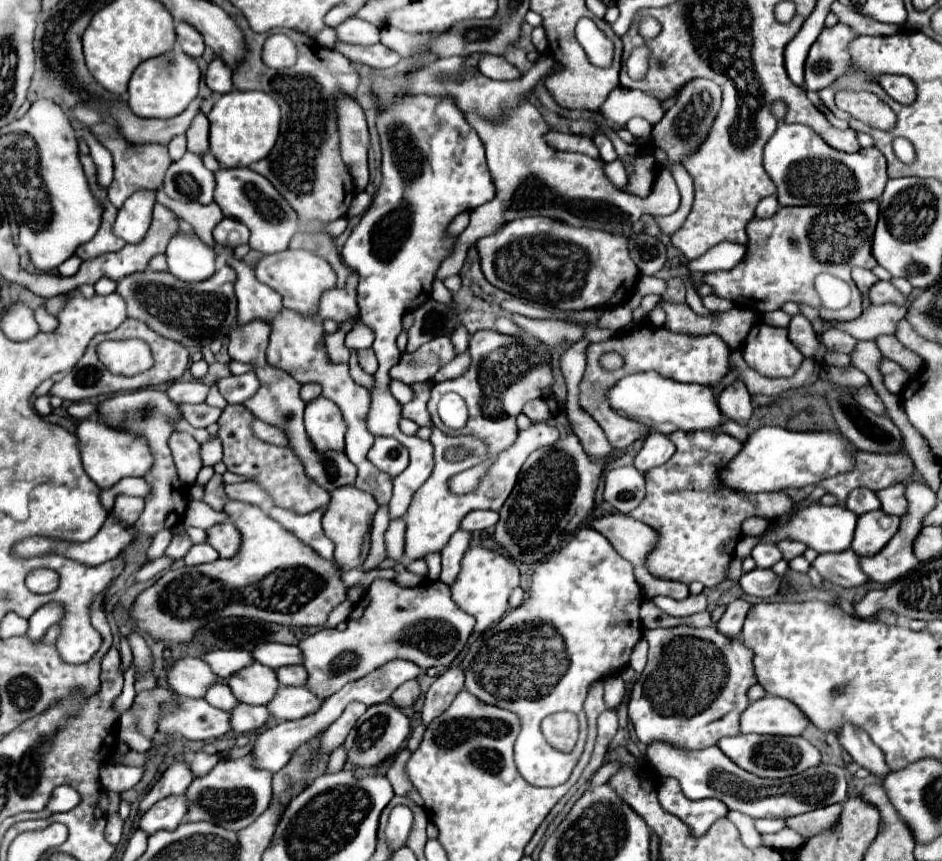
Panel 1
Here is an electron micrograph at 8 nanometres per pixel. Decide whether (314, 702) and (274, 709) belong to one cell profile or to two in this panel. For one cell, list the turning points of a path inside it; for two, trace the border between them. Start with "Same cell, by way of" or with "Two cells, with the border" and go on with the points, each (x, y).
Same cell, by way of (313, 703)

